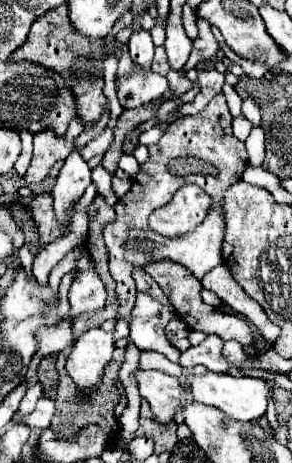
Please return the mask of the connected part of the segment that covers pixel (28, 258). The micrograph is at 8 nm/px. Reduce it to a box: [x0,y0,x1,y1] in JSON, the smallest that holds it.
[19,243,35,277]

